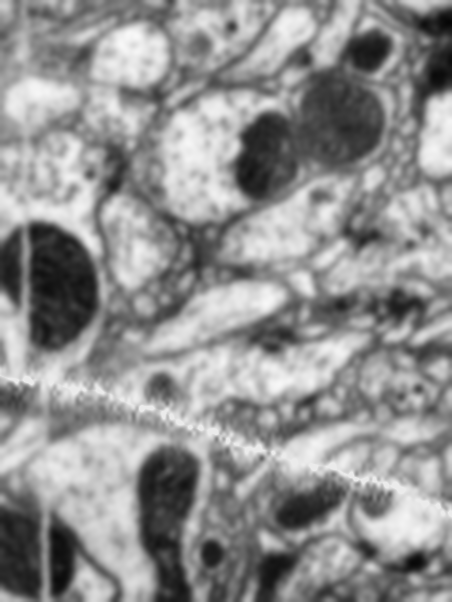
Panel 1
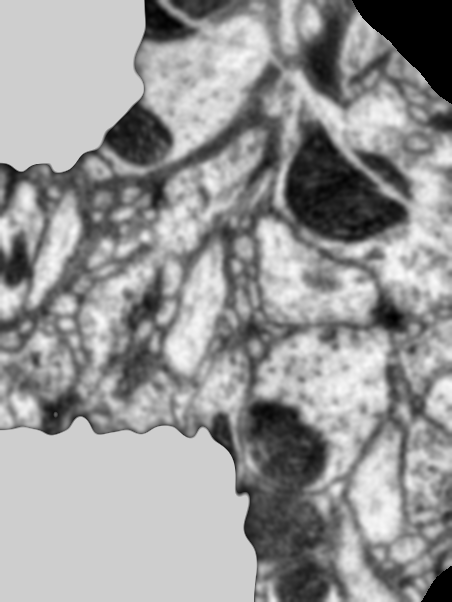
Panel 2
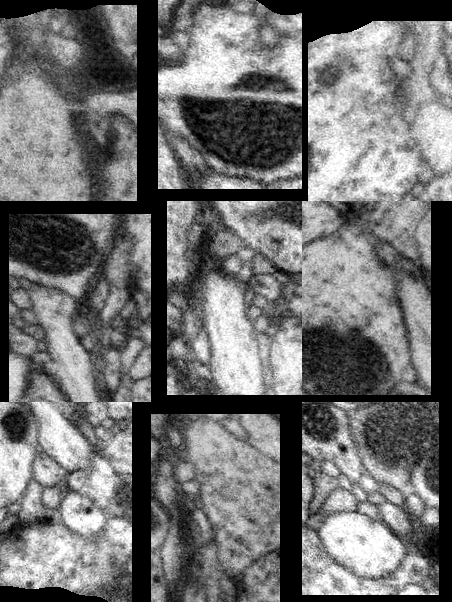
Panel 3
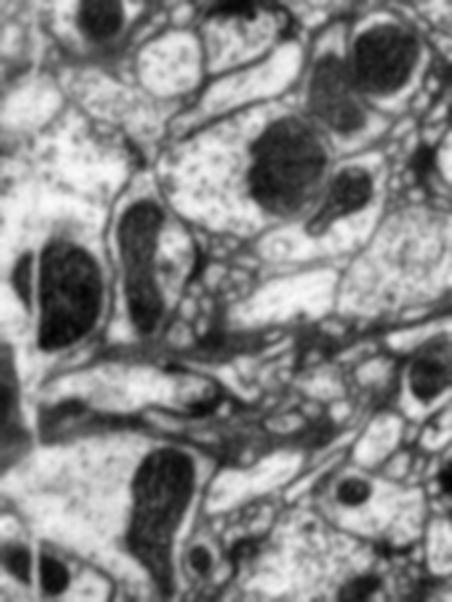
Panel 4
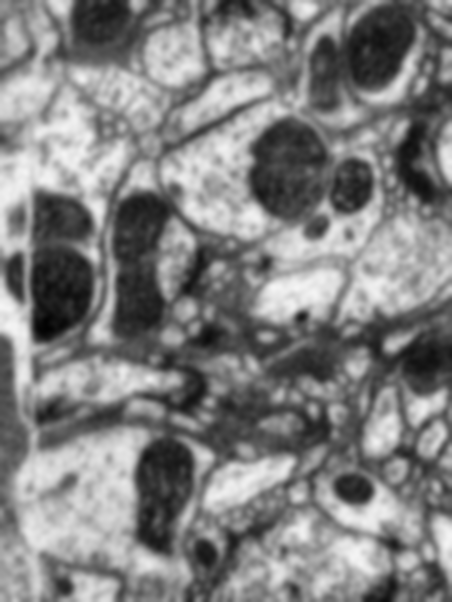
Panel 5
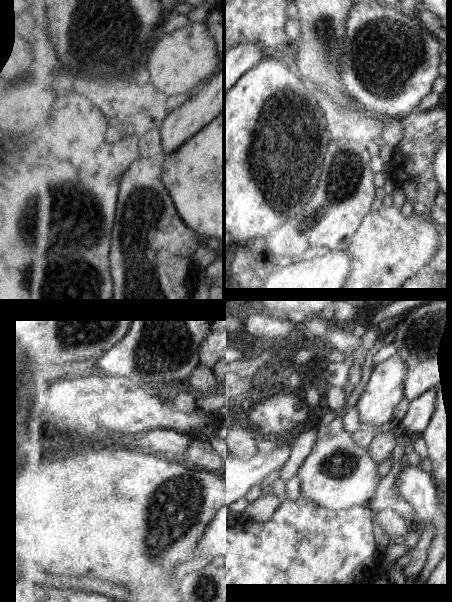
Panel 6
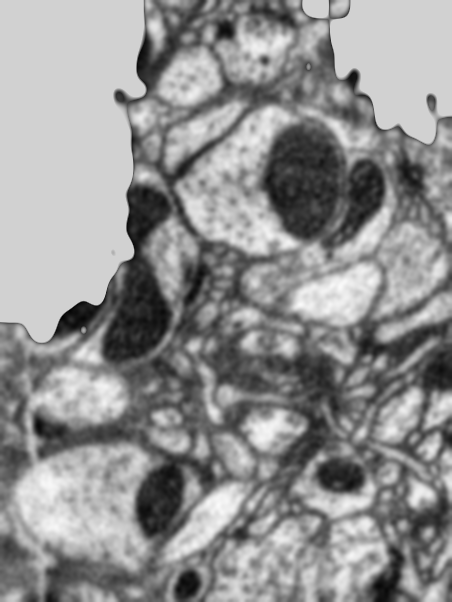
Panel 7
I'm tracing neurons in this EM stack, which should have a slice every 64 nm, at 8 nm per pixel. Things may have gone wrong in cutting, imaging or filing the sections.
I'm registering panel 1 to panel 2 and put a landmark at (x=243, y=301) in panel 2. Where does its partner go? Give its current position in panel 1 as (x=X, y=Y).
(x=191, y=277)

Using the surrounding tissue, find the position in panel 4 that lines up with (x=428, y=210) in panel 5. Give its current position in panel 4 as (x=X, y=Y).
(x=432, y=209)

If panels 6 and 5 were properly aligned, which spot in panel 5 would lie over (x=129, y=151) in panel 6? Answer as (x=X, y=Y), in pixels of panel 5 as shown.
(x=128, y=148)

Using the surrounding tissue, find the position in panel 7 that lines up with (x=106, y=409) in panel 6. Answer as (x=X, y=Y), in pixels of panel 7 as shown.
(x=90, y=399)

